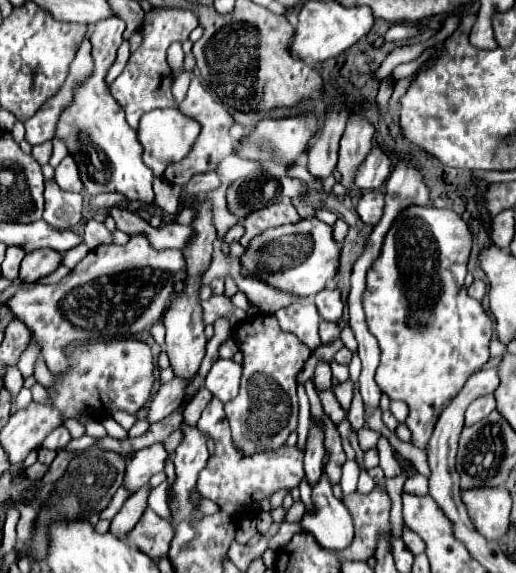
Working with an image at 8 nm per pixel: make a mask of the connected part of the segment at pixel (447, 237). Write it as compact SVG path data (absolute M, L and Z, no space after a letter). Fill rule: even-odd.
M409 205L393 221L387 231L381 253L367 271L367 287L363 293L365 321L371 335L381 349L381 361L375 373L375 383L391 399L409 405L405 425L413 433L413 445L425 449L431 437L431 427L439 411L463 389L465 381L489 361L489 341L493 335L493 321L479 301L467 297L463 279L471 253L471 231L467 223L449 209Z

